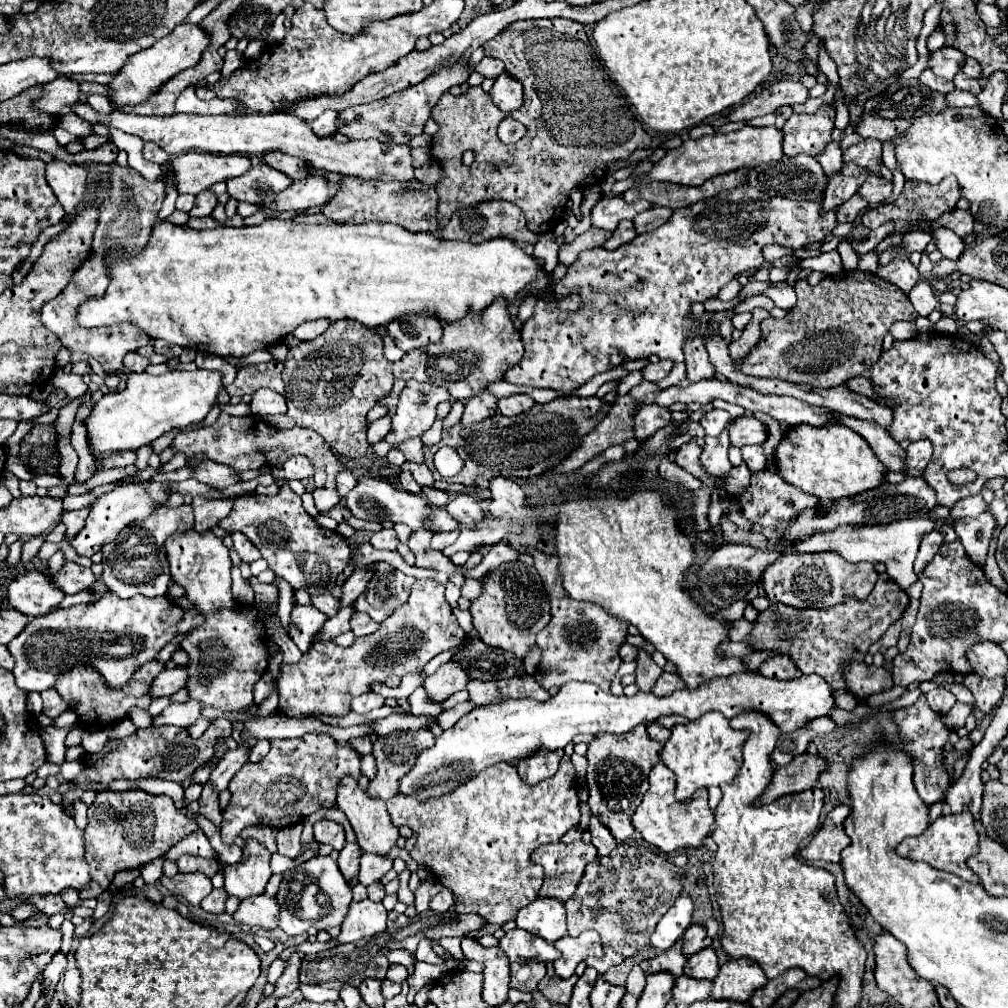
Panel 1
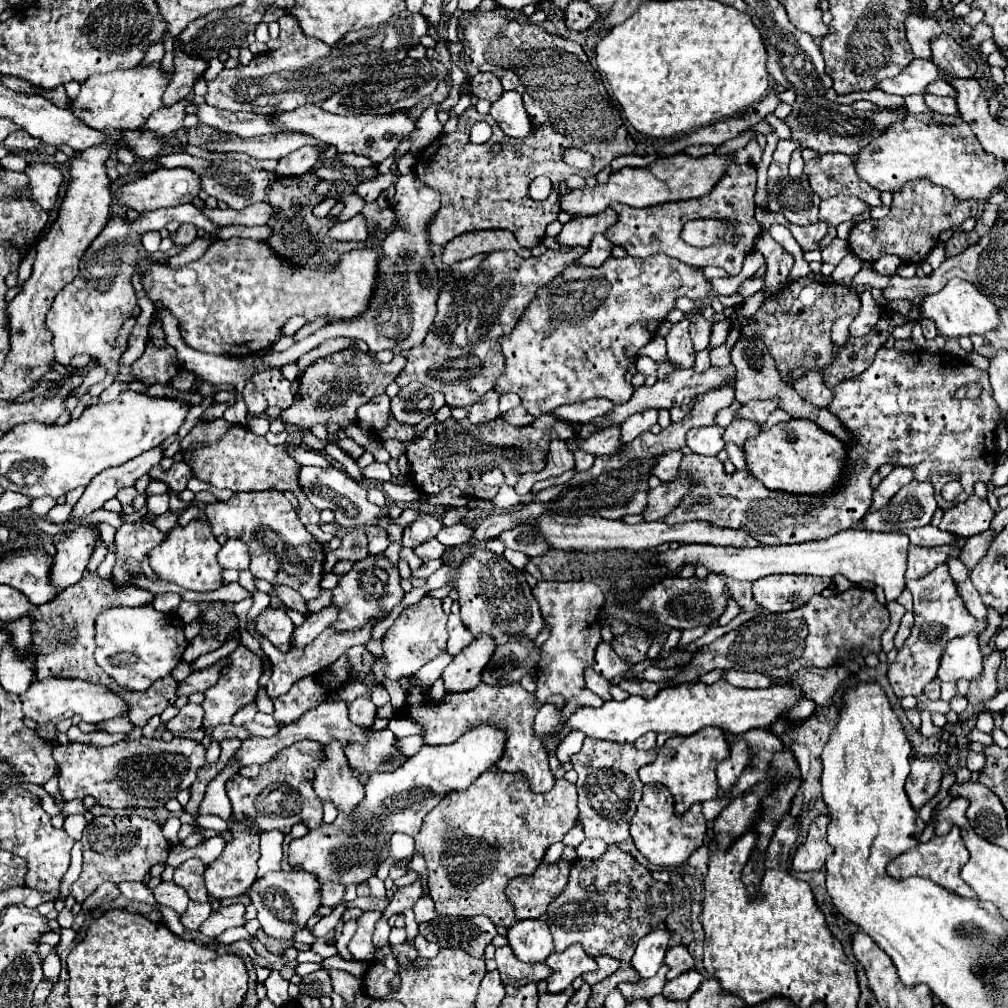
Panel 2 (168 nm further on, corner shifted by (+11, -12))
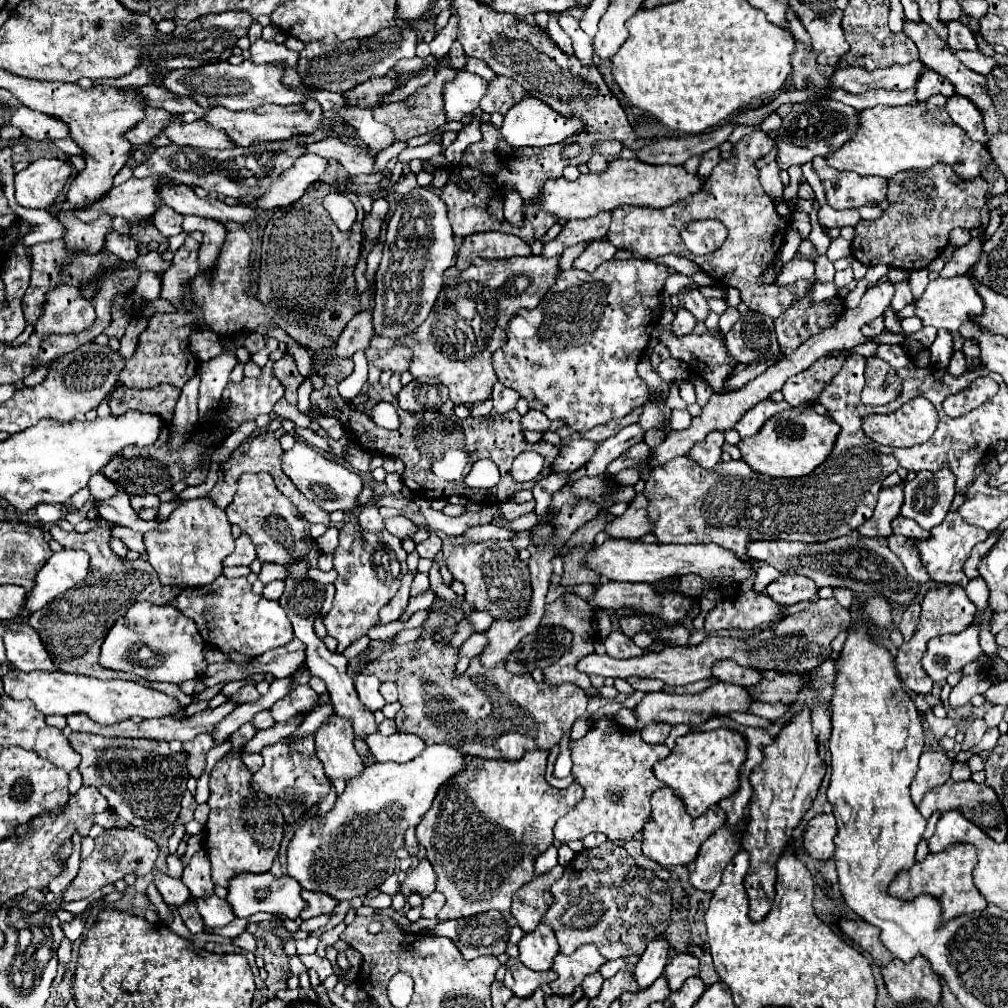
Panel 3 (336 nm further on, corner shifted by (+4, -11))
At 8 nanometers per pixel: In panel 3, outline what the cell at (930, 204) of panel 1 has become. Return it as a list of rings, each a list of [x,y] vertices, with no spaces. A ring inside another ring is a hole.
[[[934,165],[928,171],[906,171],[898,173],[892,179],[888,179],[888,209],[882,213],[876,221],[860,221],[856,225],[856,237],[852,241],[852,255],[864,263],[864,265],[878,265],[884,263],[888,267],[898,267],[906,271],[924,269],[928,267],[948,245],[948,233],[956,227],[972,229],[980,225],[980,209],[986,203],[988,195],[988,183],[986,179],[978,177],[972,181],[962,181],[954,177],[954,171],[950,165]]]

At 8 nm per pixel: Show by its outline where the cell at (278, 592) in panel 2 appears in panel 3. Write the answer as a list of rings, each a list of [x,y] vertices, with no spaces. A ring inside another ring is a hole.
[[[272,581],[262,591],[262,595],[266,599],[274,599],[274,601],[278,601],[282,597],[282,593],[284,593],[284,581]]]

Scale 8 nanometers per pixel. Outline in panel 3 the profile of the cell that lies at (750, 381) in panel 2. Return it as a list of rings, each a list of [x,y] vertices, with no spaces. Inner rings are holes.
[[[752,311],[742,315],[734,323],[732,331],[726,335],[726,345],[732,357],[740,363],[766,361],[776,359],[780,355],[772,317]]]

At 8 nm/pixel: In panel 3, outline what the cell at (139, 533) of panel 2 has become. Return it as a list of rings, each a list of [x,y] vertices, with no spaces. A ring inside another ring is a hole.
[[[120,493],[116,497],[110,497],[110,499],[102,501],[98,505],[98,511],[100,511],[102,519],[106,519],[110,523],[116,523],[116,525],[122,525],[122,527],[130,527],[132,531],[148,533],[148,531],[158,527],[156,521],[142,521],[138,517],[138,513],[130,507],[130,497],[126,493]]]

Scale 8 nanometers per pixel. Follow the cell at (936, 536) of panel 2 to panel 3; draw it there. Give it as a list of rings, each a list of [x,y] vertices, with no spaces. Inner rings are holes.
[[[896,517],[892,521],[892,529],[894,529],[896,535],[904,535],[904,537],[910,537],[910,539],[930,537],[930,533],[926,529],[922,529],[916,521],[910,521],[910,519],[904,519],[904,517]]]

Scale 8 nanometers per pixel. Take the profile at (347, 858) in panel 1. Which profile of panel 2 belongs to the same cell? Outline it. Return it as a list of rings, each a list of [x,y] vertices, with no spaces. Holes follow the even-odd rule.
[[[327,882],[321,886],[321,906],[337,906],[343,900],[345,888],[339,882]]]

